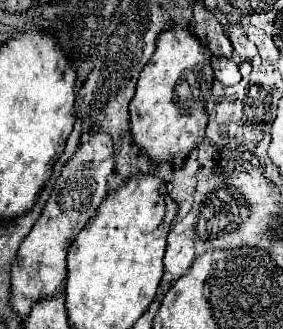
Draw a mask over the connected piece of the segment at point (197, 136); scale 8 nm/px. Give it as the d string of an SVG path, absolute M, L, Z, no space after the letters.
M168 28L164 30L156 40L156 52L152 54L150 62L144 66L136 94L130 102L130 130L134 134L134 144L146 152L154 162L158 160L174 160L176 156L186 158L202 140L204 140L204 128L208 124L208 112L206 102L212 90L214 72L210 66L210 50L202 46L202 42L186 28Z

